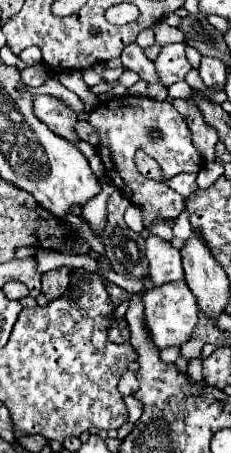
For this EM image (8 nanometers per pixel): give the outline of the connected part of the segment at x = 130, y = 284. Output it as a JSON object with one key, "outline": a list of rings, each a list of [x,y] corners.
{"outline":[[[115,272],[109,274],[109,282],[121,286],[121,288],[127,290],[129,294],[137,294],[137,292],[145,292],[145,290],[147,290],[147,282],[145,282],[145,280],[127,280],[127,278],[123,278],[123,276],[115,274]]]}

